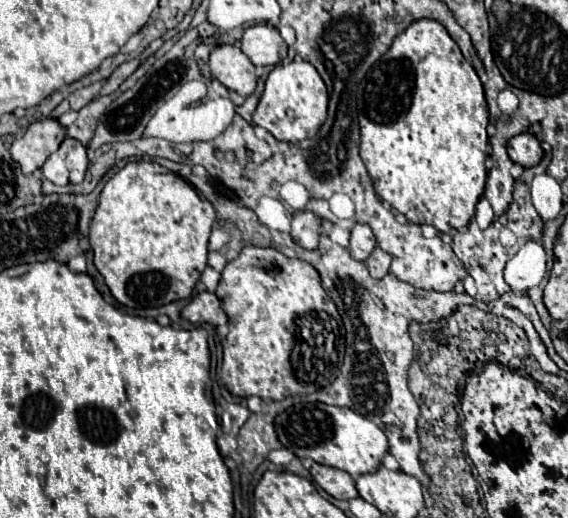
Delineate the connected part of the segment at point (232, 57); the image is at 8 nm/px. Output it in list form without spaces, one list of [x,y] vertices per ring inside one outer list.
[[[216,45],[210,53],[210,71],[214,79],[242,97],[256,89],[254,65],[238,45]]]

